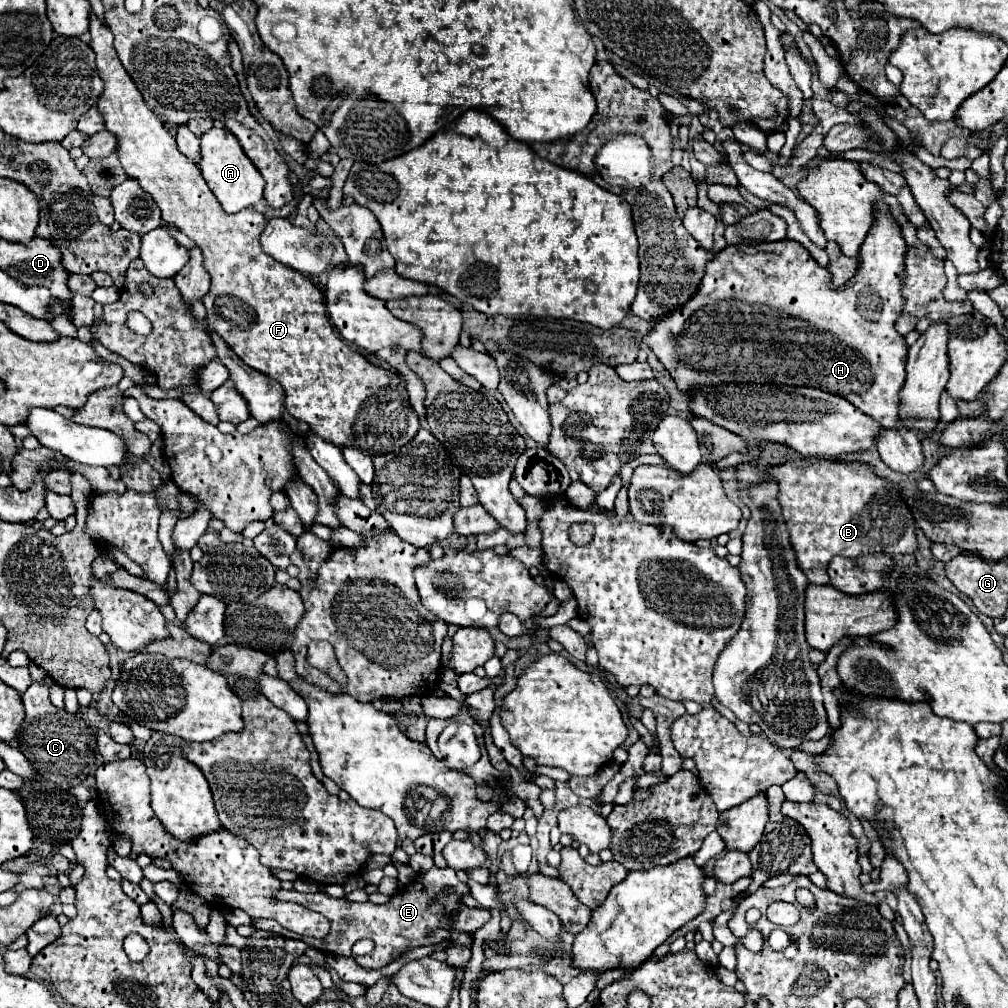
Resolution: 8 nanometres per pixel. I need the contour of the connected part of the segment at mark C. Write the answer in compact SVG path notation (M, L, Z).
M46 676L42 682L32 682L30 688L22 694L26 718L16 734L16 740L22 754L30 760L30 764L42 778L62 788L70 788L78 786L90 772L94 772L98 752L96 728L88 726L80 716L54 706L48 698L52 684L54 682Z

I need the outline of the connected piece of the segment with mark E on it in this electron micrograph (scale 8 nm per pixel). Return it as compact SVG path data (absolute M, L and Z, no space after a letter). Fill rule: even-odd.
M432 868L426 874L418 876L414 882L410 882L404 890L396 892L386 904L370 904L370 902L346 902L346 900L336 900L330 898L328 894L320 892L320 894L308 894L304 896L302 892L288 892L288 890L280 890L278 900L290 900L296 904L302 904L306 908L312 908L316 912L320 912L322 916L326 916L330 920L330 934L328 938L302 938L310 948L322 950L326 954L340 954L340 956L352 956L352 944L362 940L362 938L370 938L374 940L376 948L372 954L368 956L356 956L354 960L362 966L362 968L374 968L374 970L382 970L384 966L388 966L392 962L392 954L398 950L410 950L416 946L434 946L440 944L444 940L450 938L452 928L456 928L458 932L466 932L466 934L474 934L478 928L482 928L490 918L490 910L484 908L470 908L464 904L462 896L468 894L470 888L466 884L462 884L452 868ZM446 886L454 886L454 894L446 896L444 888ZM442 920L448 920L448 928L440 928L438 924ZM428 932L434 932L432 936L428 936Z

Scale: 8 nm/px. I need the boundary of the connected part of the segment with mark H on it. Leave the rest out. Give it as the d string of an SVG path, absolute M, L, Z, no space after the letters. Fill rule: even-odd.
M878 206L876 222L860 248L858 276L838 291L833 291L829 271L821 267L800 242L728 244L706 262L694 296L678 310L650 322L650 330L642 336L642 342L658 356L684 394L728 382L810 386L842 396L866 416L874 418L882 428L898 430L902 426L900 390L906 380L908 344L904 336L896 332L894 324L906 302L902 296L906 276L904 256L906 242L886 206Z

